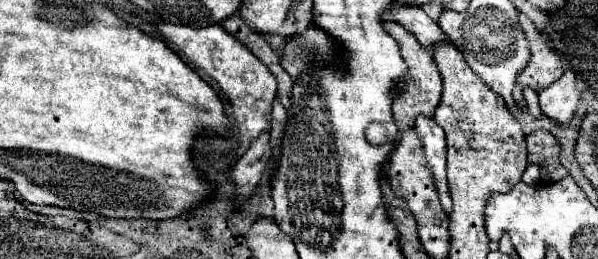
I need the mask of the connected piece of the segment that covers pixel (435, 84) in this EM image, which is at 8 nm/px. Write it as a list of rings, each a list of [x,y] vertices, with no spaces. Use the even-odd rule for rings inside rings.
[[[385,21],[383,27],[399,43],[401,57],[409,67],[409,73],[405,77],[405,89],[393,93],[393,105],[391,105],[393,117],[395,117],[395,123],[397,123],[399,131],[409,131],[411,125],[415,123],[417,115],[427,115],[427,117],[433,115],[435,107],[441,101],[441,85],[443,85],[443,81],[441,81],[439,69],[437,69],[431,53],[427,53],[427,49],[423,49],[423,45],[419,45],[419,41],[415,39],[413,33],[409,33],[405,27],[401,27],[399,23],[393,23],[393,21]]]

